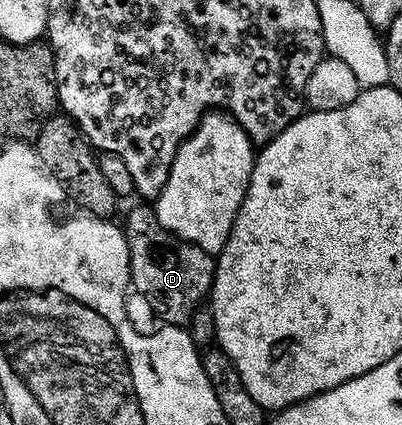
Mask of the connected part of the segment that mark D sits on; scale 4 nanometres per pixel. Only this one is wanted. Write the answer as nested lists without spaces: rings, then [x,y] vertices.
[[[138,203],[135,209],[126,213],[124,232],[130,252],[130,279],[132,289],[143,293],[158,308],[165,324],[182,327],[190,316],[207,300],[214,285],[215,258],[200,247],[169,233],[158,222],[158,214],[149,204]]]

